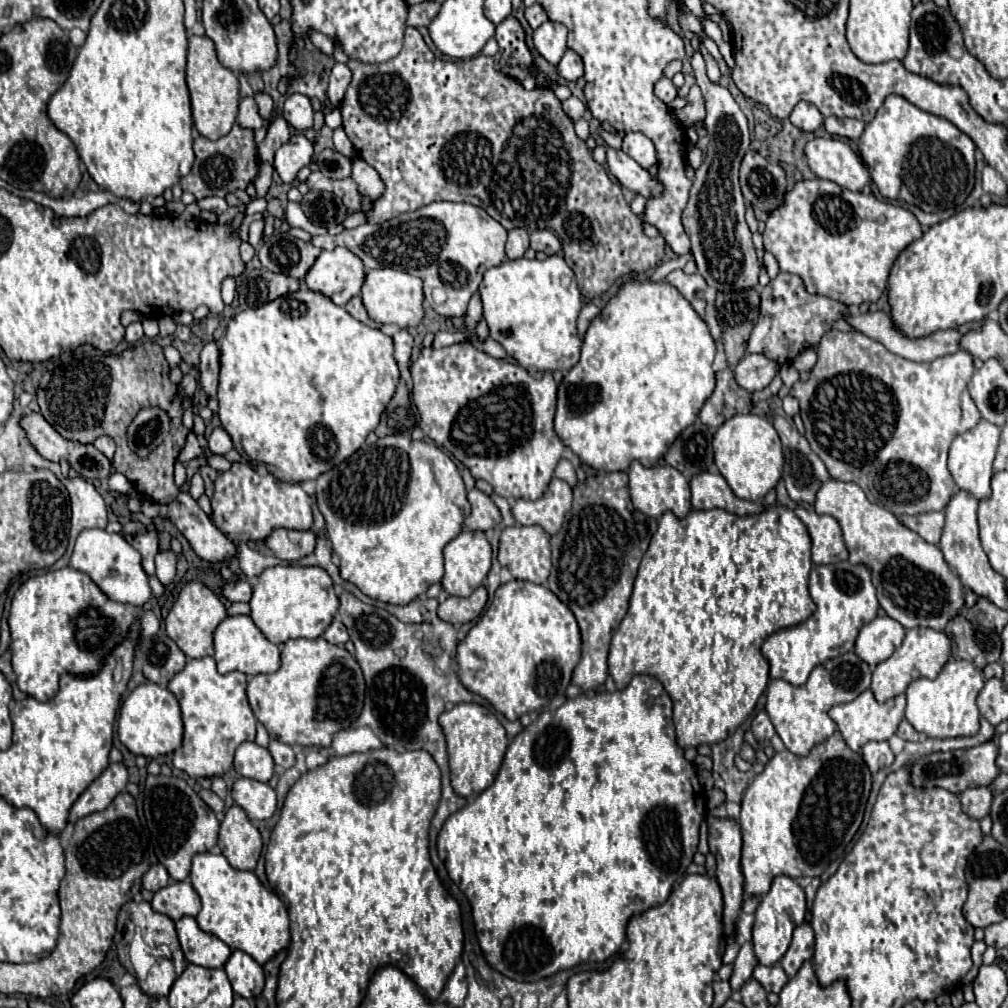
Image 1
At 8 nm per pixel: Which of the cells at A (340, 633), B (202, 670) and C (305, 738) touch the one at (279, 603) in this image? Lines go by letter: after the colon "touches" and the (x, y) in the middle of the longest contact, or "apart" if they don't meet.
A: touches (327, 626)
B: apart
C: touches (300, 637)

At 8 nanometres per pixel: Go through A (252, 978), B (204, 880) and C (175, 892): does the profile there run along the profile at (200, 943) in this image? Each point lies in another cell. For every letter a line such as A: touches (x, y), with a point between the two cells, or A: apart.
A: touches (228, 959)
B: touches (212, 935)
C: touches (183, 917)

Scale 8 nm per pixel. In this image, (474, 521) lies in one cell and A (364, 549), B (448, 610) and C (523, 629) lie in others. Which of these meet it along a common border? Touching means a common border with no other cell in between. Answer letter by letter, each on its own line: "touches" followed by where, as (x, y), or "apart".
A: touches (469, 510)
B: apart
C: apart

